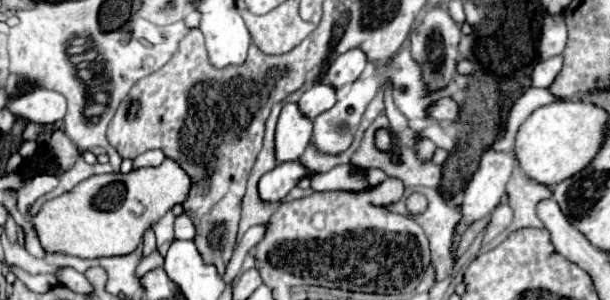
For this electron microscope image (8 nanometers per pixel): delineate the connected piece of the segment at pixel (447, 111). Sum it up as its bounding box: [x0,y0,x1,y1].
[426,98,460,122]

